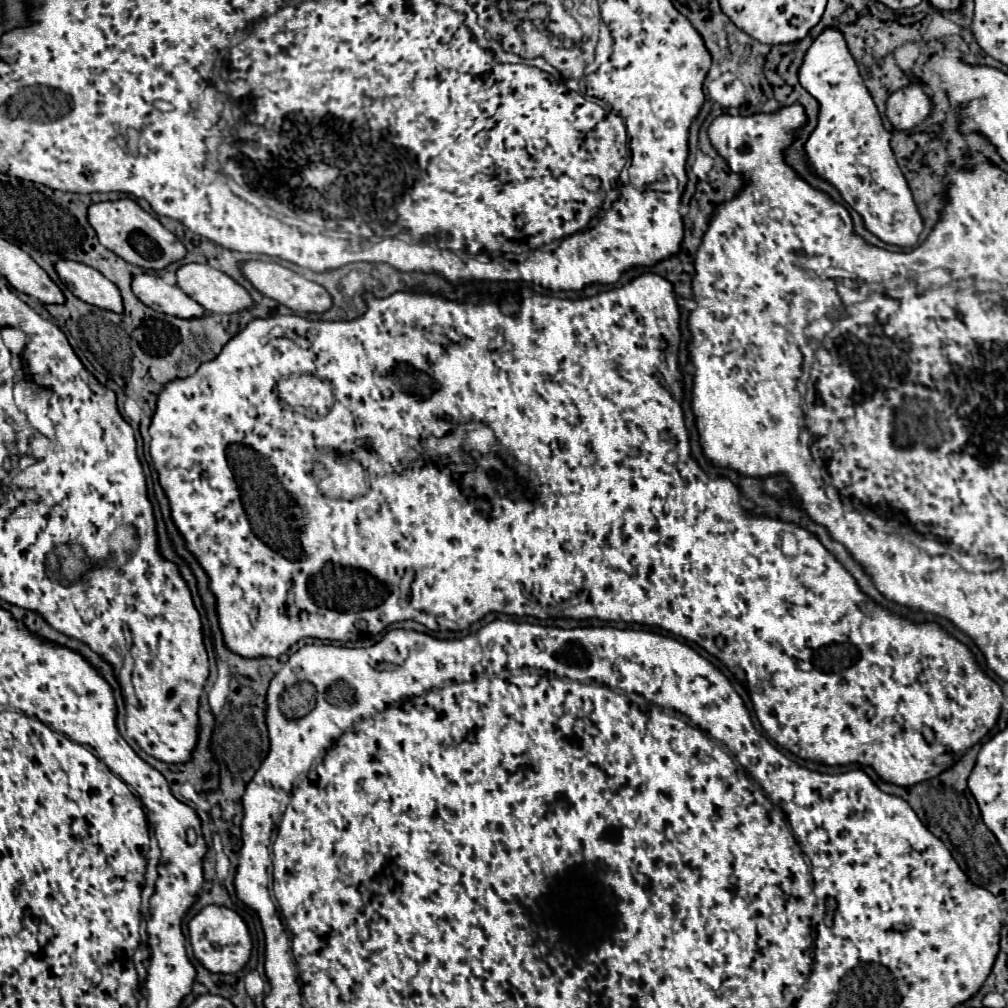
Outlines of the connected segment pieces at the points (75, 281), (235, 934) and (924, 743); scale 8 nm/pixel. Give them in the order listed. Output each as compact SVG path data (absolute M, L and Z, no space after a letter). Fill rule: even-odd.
M60 259L54 265L58 277L64 281L64 285L76 295L78 299L96 305L100 309L110 309L114 313L122 313L122 299L120 291L114 283L104 279L100 271L78 263L78 261L68 261Z
M220 905L204 907L198 915L190 919L188 933L190 933L194 957L212 973L236 973L250 959L252 939L248 927L242 921L242 917L228 907L220 907Z
M642 273L642 275L638 275L638 277L634 277L634 279L632 279L632 281L630 281L630 283L626 283L626 285L622 285L622 287L616 287L616 289L608 289L608 291L602 291L602 293L598 293L598 295L594 295L594 297L584 297L584 299L576 299L576 301L574 301L574 299L558 299L558 297L548 297L548 295L538 295L538 293L534 293L534 291L532 291L532 289L526 289L526 287L524 287L524 289L520 289L520 309L518 309L518 313L514 313L514 315L504 315L504 313L500 313L500 307L498 307L498 303L496 303L496 301L498 301L498 295L478 295L478 293L470 293L470 295L468 295L468 297L466 297L466 299L464 299L464 303L460 303L460 301L450 301L450 299L446 299L446 297L442 297L442 295L438 295L438 293L422 293L422 291L396 291L396 293L392 293L392 295L390 295L390 297L384 297L384 299L378 299L378 297L374 297L374 295L372 295L372 293L368 293L368 295L364 295L364 301L366 301L366 305L368 305L368 311L366 311L366 313L364 313L364 315L360 315L360 317L358 317L358 319L354 319L354 321L304 321L304 325L300 325L300 323L298 323L298 317L296 317L296 315L274 315L274 317L266 317L266 319L252 319L252 321L250 321L250 323L248 323L248 325L246 325L246 327L244 327L244 329L242 329L242 331L240 331L240 333L236 333L236 335L234 335L234 337L232 337L232 339L230 339L230 341L228 341L228 343L226 343L226 345L224 345L224 347L222 347L222 351L220 351L220 355L218 355L218 357L216 357L216 359L212 359L212 361L208 361L208 363L202 363L202 365L200 365L200 367L198 367L198 371L196 371L196 373L194 373L194 375L192 375L192 377L184 377L184 379L172 379L172 381L168 381L168 383L166 383L166 385L164 385L164 389L162 389L162 391L160 391L160 393L158 393L158 401L156 401L156 411L154 411L154 417L152 417L152 423L150 423L150 429L148 429L148 431L150 431L150 437L152 437L152 441L150 441L150 457L152 457L152 463L154 463L154 469L156 469L156 473L158 473L158 481L160 481L160 487L162 487L162 489L164 489L164 495L166 495L166 497L168 497L168 503L170 503L170 517L172 517L172 521L174 521L174 525L176 525L176 529L178 529L178 531L180 531L180 535L182 535L182 537L184 537L184 543L186 543L186 549L188 549L188 551L190 551L190 553L192 553L192 555L194 555L194 557L196 557L196 559L198 559L198 563L200 563L200 567L202 567L202 569L204 569L204 571L206 571L206 575L208 575L208 587L210 587L210 593L212 593L212 595L214 595L214 599L216 599L216 615L218 615L218 625L220 625L220 631L222 631L222 637L224 637L224 643L226 643L226 647L228 647L228 649L230 649L230 651L232 651L232 653L236 653L236 655L240 655L240 657L244 657L244 659L258 659L258 657L278 657L278 655L282 655L282 653L286 653L286 651L288 651L288 649L290 649L290 647L292 647L292 645L294 645L294 643L298 643L298 641L300 641L300 639L304 639L304 637L314 637L314 639L330 639L330 641L354 641L354 639L358 639L358 637L362 637L362 635L378 635L378 633L382 633L382 631L384 631L384 629L386 629L386 627L388 627L388 625L392 625L392 623L396 623L396 621L406 621L406 619L414 619L414 621L418 621L418 623L424 623L424 625L426 625L426 627L428 627L428 629L430 629L430 631L444 631L444 629L446 629L446 631L464 631L464 629L466 629L466 627L468 627L468 625L472 625L472 623L474 623L474 621L478 621L478 619L482 619L482 617L484 617L484 615L488 615L488 613L506 613L506 615L520 615L520 617L522 617L522 615L528 615L528 617L536 617L536 619L546 619L546 617L554 617L554 619L590 619L590 617L596 617L596 619L606 619L606 621L616 621L616 623L618 623L618 621L624 621L624 623L642 623L642 625L650 625L650 627L660 627L660 629L664 629L664 631L670 631L670 633L674 633L674 635L678 635L678 637L682 637L682 639L686 639L686 641L692 641L692 643L696 643L696 645L700 645L700 647L702 647L702 649L706 649L706 651L708 651L708 653L710 653L710 655L714 655L714 657L716 657L716 659L720 659L720 661L722 661L722 663L724 663L724 665L726 665L726 667L728 667L728 669L730 669L730 671L732 671L732 673L734 673L734 675L736 675L736 679L738 679L738 681L740 681L740 683L742 683L742 685L744 685L744 687L746 687L746 691L748 691L748 693L750 693L750 699L752 699L752 703L754 703L754 711L756 711L756 717L758 717L758 721L760 721L760 723L762 723L762 727L764 727L764 731L766 731L766 733L768 733L768 735L770 735L770 737L772 737L772 739L774 739L774 741L776 741L776 743L778 743L778 745L780 745L780 747L786 747L786 749L788 749L788 751L790 751L790 753L794 753L794 755L798 755L798 757L800 757L800 759L806 759L806 761L816 761L816 763L824 763L824 765L848 765L848 763L858 763L858 765L866 765L866 767L872 767L872 769L874 769L874 771L876 771L876 773L878 773L878 777L880 777L880 779L882 779L882 781L886 781L886 783L894 783L894 785L900 785L900 787L912 787L912 785L918 785L918 783L922 783L922 781L928 781L928 779L932 779L932 777L936 777L936 775L940 775L940 773L942 773L942 771L946 771L946 769L948 769L948 767L954 767L954 765L956 765L956 763L958 763L958 761L960 761L960 759L962 759L962 757L964 757L964 753L966 753L966 751L968 751L968 749L970 749L970 747L972 747L972 745L976 745L976 743L978 743L978 741L980 741L980 739L982 739L982 737L984 737L984 735L986 735L986 733L988 733L988 731L990 731L990 729L992 729L992 727L994 727L994 725L996 725L996 721L998 721L998 715L1000 715L1000 705L1002 705L1002 691L1000 691L1000 687L998 687L998 683L996 683L996 681L994 681L994 679L992 679L992 677L988 677L988 675L986 675L986 673L984 673L984 671L982 671L982 669L980 669L980 665L978 665L978 661L976 661L976 657L974 657L974 653L972 653L972 651L970 651L970 649L968 649L968 647L966 647L966 645L964 645L964 643L960 643L960 641L958 641L958 639L954 639L954 637L952 637L952 635L948 635L948 633L946 633L946 631L944 631L944 629L942 629L942 627L940 627L940 625L936 625L936 623L934 623L934 621L930 621L930 623L914 623L914 621L910 621L910 619L906 619L906 617L902 617L902 615L898 615L898 613L892 613L892 611L888 611L888 609L882 609L882 607L880 607L880 605L878 605L878 603L876 603L876 601L874 601L874 599L870 599L870 597L868 597L868 595L866 595L866 593L864 593L864 591L862 591L862 589L860 589L860 585L858 585L858 581L856 581L856 579L854 579L854 577L852 577L852 573L850 573L850 571L846 571L846 569L844 569L844 565L842 565L842 563L840 563L840 561L838 561L838 559L836 559L836 557L834 557L834 555L832 555L832 553L830 553L830 551L828 551L828 549L826 549L826 547L824 547L824 545L822 545L822 543L820 543L820 539L818 539L818 537L816 537L816 535L814 535L814 533L810 533L810 531L806 531L806 529L802 529L802 527L800 527L800 525L794 525L794 523L786 523L786 521L782 521L782 519L770 519L770 517L768 517L768 515L752 515L752 513L748 513L748 511L746 511L746 509L744 509L744 507L742 507L742 505L740 505L740 497L742 497L742 495L740 495L740 489L738 489L738 487L736 487L736 485L734 485L734 483L732 483L732 481L730 481L730 479L728 479L728 477L718 477L718 479L710 479L710 477L708 477L708 475L706 475L706 473L704 473L704 471L702 471L702 469L700 469L700 467L696 467L696 465L698 465L698 463L696 463L696 461L694 461L694 457L692 457L692 453L690 453L690 439L688 439L688 431L686 431L686 425L684 425L684 411L682 411L682 397L684 397L684 383L682 383L682 375L680 375L680 371L678 371L678 361L676 361L676 351L678 351L678 343L680 343L680 329L678 329L678 325L680 325L680 309L678 309L678 303L676 303L676 291L674 291L674 285L672 285L672 283L670 283L670 281L668 281L668 279L664 279L664 277L662 277L662 275L658 275L658 273ZM278 327L284 327L284 331L290 331L290 333L286 333L286 335L280 335L280 337L278 337L278 335L274 335L274 333L272 333L272 331L276 331L276 329L278 329ZM402 365L408 365L408 367L412 367L412 369L416 369L416 371L420 371L420 373L426 373L426 375L428 375L428 377L430 377L430 379L432 379L432 381L434 381L434 383L436 383L436 389L434 389L434 391L432 391L432 393L430 393L430 395L428 395L428 397L422 397L422 395L414 395L414 393L406 393L406 389L402 389L402 385L400 385L400 383L398 383L398 377L396 377L396 369L398 369L398 367L402 367ZM292 373L308 373L308 375L314 375L314 377L318 377L318 379L324 379L324 381L328 381L328 383L330 383L330 385L332 385L332 389L334 389L334 405L332 405L332 407L330 407L330 411L328 411L328 413L326 413L326 415L324 415L324 417L316 417L316 419L312 419L312 417L306 417L306 415L302 415L302 413L298 413L298 411L292 411L292 409L288 409L288 407L284 407L284 405L282 405L282 403L280 403L280 397L278 397L278 391L276 391L276 383L278 383L278 381L280 381L280 379L282 379L282 377L288 377L288 375L292 375ZM444 413L448 413L448 415L450 415L450 417L452 417L452 419L454 419L454 421L470 421L470 423L460 423L460 424L458 424L458 425L457 425L457 427L456 427L456 429L454 429L454 431L452 431L452 432L451 432L451 433L450 433L450 434L448 434L448 435L446 435L446 436L444 436L444 437L454 437L454 438L443 438L443 437L442 437L442 438L436 438L436 437L433 437L433 436L429 436L429 437L427 437L427 438L426 438L426 439L423 439L423 440L422 440L422 441L421 441L421 444L422 444L422 446L423 446L423 448L424 448L424 451L423 451L423 459L424 459L424 461L425 461L425 462L426 462L426 461L428 461L428 460L439 460L439 455L440 455L440 453L445 453L445 454L442 454L442 455L440 455L440 460L439 460L439 463L441 463L441 464L443 464L443 465L449 465L449 464L451 464L451 463L456 463L456 464L458 464L458 463L468 463L468 464L474 464L474 465L475 465L475 470L474 470L474 471L471 471L471 472L467 472L467 473L464 473L464 471L468 471L468 469L470 469L470 465L452 465L452 467L450 467L450 469L442 469L442 467L438 467L438 465L434 465L434 463L428 463L428 465L422 465L422 447L420 447L420 445L418 445L418 437L422 437L422 435L438 435L438 437L440 437L440 435L444 435L444 433L448 433L448 431L450 431L450 429L452 429L452 425L450 425L450 423L444 423L444 421L442 421L442 419L440 419L440 415L444 415ZM492 447L494 447L494 451L496 451L496 453L502 453L502 455L500 455L500 457L512 457L512 459L502 459L502 460L501 460L501 459L500 459L500 458L499 458L499 457L497 457L497 456L495 456L495 455L493 455L493 454L492 454ZM320 449L332 449L332 451L334 451L334 453L340 453L340 455L348 455L348 457L350 457L350 459L354 459L354 461L358 461L358 463L360 463L360 465L362 465L362 467L364 467L364 469L366 469L366 471L368 471L368 481L370 481L370 487L368 487L368 493L366 493L366 495L362 495L362 497L356 497L356 499L352 499L352 501L346 501L346 499L340 499L340 501L338 501L338 499L328 499L328 497L324 497L324 495L322 495L322 493L320 493L320 491L318 491L318 485L316 485L316 479L314 479L314 471L312 471L312 469L314 469L314 461L316 461L316 455L314 455L314 453L318 453L318 451L320 451ZM469 451L478 451L478 453L480 453L480 456L481 456L481 457L480 457L480 459L474 459L474 458L472 458L472 457L471 457L471 456L470 456L470 455L468 455L468 454L465 454L465 453L468 453L468 452L469 452ZM670 451L676 451L676 455L678 455L678 461L676 461L676 463L672 463L672 465L670 465L670 463L666 463L666 455L668 455L668 453L670 453ZM509 467L510 467L510 469L512 469L512 471L514 471L514 473L516 473L516 475L522 475L522 477L526 477L526 479L530 479L530 481L532 481L532 485L534 485L534 487L536 487L536 489L538 489L538 493L540 493L540 495L538 495L538 494L537 494L537 492L536 492L536 491L535 491L535 489L534 489L534 488L532 488L532 487L531 487L531 486L530 486L530 485L529 485L529 484L528 484L528 483L527 483L527 482L526 482L526 481L525 481L525 480L524 480L524 479L521 479L521 478L517 478L517 479L520 479L520 483L518 483L518 486L517 486L517 488L516 488L516 489L515 489L515 490L514 490L514 491L513 491L513 492L510 492L510 493L508 493L508 494L507 494L507 497L508 497L508 498L509 498L509 499L506 499L506 483L502 483L502 477L500 477L500 485L498 485L498 495L496 495L496 497L494 497L494 496L495 496L495 494L496 494L496 486L497 486L497 484L498 484L498 483L497 483L497 482L498 482L498 481L495 481L495 480L492 480L492 479L491 479L491 478L489 478L489 477L488 477L488 476L487 476L487 469L490 469L490 468L509 468ZM460 473L464 473L464 474L462 474L462 475L461 475L461 477L460 477L460 478L459 478L459 481L458 481L458 483L459 483L459 486L460 486L460 488L461 488L461 489L462 489L462 491L463 491L463 494L464 494L464 496L465 496L465 497L466 497L466 498L467 498L467 499L474 499L474 500L478 500L478 499L480 499L480 498L482 498L482 497L486 497L486 498L488 498L488 499L492 499L492 498L494 498L494 499L492 499L492 501L486 501L486 499L484 499L484 501L482 501L482 503L480 503L480 505L478 505L478 507L480 507L480 509L484 509L484 511L492 511L492 509L494 509L494 513L492 513L492 515L494 515L494 517L492 517L492 519L484 519L484 517L482 517L482 515L478 515L478 511L476 511L476 505L474 505L474 503L464 503L464 497L462 497L462 493L460 493L460 489L458 489L458 487L456 487L456 483L454 483L454 481L452 481L452 477L456 477L456 475L460 475ZM226 475L230 475L230 481L234 481L234 483L236 483L236 489L238 489L238 499L236 499L236 497L232 497L232 495L230 495L230 483L228 483L228 481L226 481ZM274 479L276 479L276 481L280 481L280 483L282 483L282 485L284 485L284 489L286 489L286 491L288 491L288 493L290 493L290 497L292 497L292 503L274 503ZM278 517L286 517L286 519L288 519L288 521L290 521L290 523L292 523L292 525L294 525L294 531L274 531L274 523L276 523L276 519L278 519ZM780 531L792 531L792 533L794 533L794 535L796 535L796 539L798 539L798 555L794 555L794 557L786 557L786 555L784 555L784 553L782 553L782 551L780 551L780 537L778 537L778 533L780 533ZM406 573L412 573L412 581L410 581L410 585L408 585L408 593L406 593L406 597L404 597L404 601L402 601L402 597L400 597L400 595L396 595L396 597L392 597L392 595L390 595L390 593L394 593L394 591L396 591L396 589L398 589L398 593L400 593L400 591L402 591L402 587L404 587L404 575L406 575Z

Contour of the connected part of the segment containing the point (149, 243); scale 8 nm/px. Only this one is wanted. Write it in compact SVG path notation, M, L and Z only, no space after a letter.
M124 197L116 201L100 201L88 207L88 223L94 227L100 243L120 255L124 261L142 269L162 269L186 255L184 245L134 199Z

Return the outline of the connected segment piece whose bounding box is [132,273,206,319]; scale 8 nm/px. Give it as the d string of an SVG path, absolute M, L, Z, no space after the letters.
M150 273L132 275L132 291L134 295L154 311L176 315L188 319L192 315L204 315L204 307L200 307L194 299L184 295L176 285L164 283L160 277Z

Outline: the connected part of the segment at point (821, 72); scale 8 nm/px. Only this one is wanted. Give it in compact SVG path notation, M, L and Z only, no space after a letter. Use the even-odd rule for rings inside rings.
M826 27L812 41L812 45L808 47L804 61L798 69L798 81L820 105L818 123L804 143L804 151L806 151L806 157L808 157L808 163L812 167L814 175L828 181L830 185L834 185L838 189L840 197L846 201L846 205L862 217L864 227L874 237L878 237L882 243L896 245L896 247L914 247L918 243L918 235L922 233L922 217L916 211L908 183L896 163L894 151L890 147L890 133L882 127L880 113L878 113L878 109L876 109L876 105L864 85L864 79L860 77L858 63L850 55L844 35L836 27ZM896 209L906 215L904 221L892 219L892 213Z

